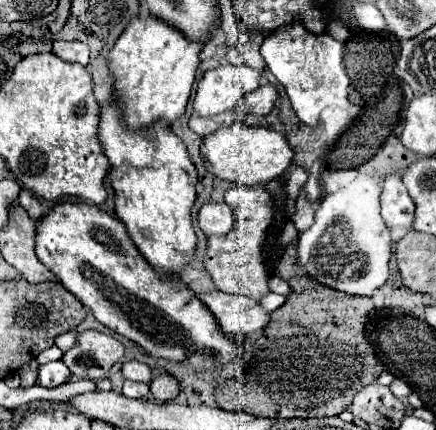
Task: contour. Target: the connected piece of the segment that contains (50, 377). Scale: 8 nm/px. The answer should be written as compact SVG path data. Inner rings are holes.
M62 360L58 362L48 362L42 364L38 370L38 384L46 386L46 388L56 388L60 384L64 384L70 376L70 370L66 368L66 364Z

